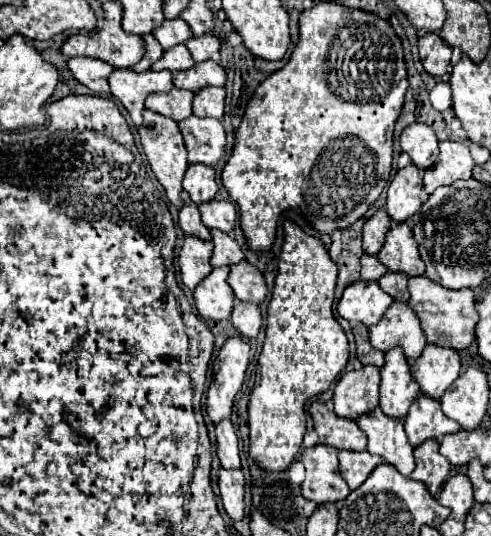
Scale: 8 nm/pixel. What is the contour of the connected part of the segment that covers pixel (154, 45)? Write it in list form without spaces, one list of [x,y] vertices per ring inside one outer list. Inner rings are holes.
[[[146,34],[146,36],[142,36],[142,38],[146,40],[146,54],[144,54],[144,58],[142,58],[136,66],[132,66],[132,70],[138,70],[138,72],[150,70],[150,66],[164,54],[160,42],[156,42],[156,38],[154,38],[152,34]]]

